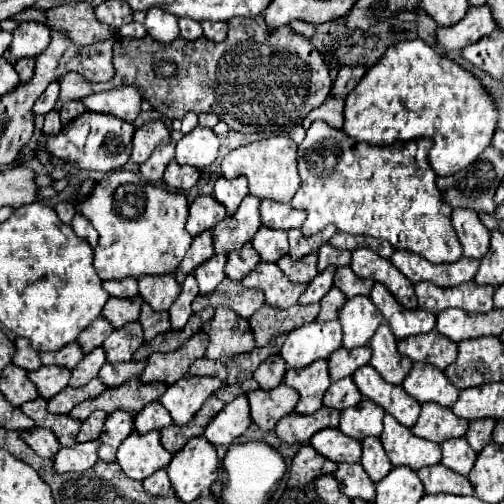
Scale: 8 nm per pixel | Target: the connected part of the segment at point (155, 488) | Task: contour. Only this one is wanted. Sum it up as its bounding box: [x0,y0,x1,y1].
[142,470,170,496]

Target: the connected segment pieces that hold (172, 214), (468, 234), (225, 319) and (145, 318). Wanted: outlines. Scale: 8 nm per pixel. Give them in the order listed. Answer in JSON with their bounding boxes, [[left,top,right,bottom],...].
[[76,170,192,280],[452,210,490,260],[202,308,254,362],[140,304,170,342]]

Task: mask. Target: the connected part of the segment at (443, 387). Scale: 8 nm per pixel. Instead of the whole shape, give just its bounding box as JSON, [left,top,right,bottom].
[402,362,458,408]

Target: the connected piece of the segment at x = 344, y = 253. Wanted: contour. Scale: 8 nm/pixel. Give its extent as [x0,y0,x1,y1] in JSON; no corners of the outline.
[318,244,350,270]

